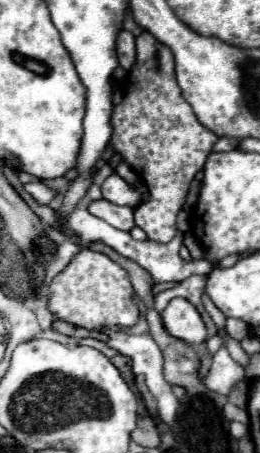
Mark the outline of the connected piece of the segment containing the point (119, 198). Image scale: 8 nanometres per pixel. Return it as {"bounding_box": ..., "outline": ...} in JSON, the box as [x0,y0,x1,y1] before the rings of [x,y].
{"bounding_box":[101,173,145,207],"outline":[[[113,173],[113,175],[109,175],[105,179],[105,183],[101,185],[101,191],[103,191],[103,199],[107,199],[107,201],[111,201],[115,205],[137,207],[145,187],[141,183],[137,183],[137,187],[131,187],[117,173]]]}

